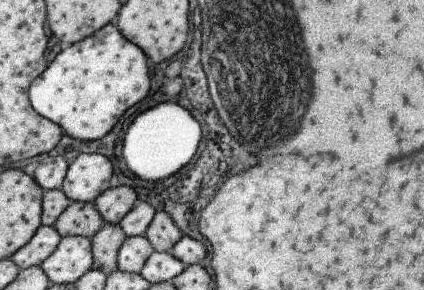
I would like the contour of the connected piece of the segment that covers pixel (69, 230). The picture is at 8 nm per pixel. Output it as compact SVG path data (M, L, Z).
M70 201L53 227L60 237L91 238L103 225L104 222L93 203Z

